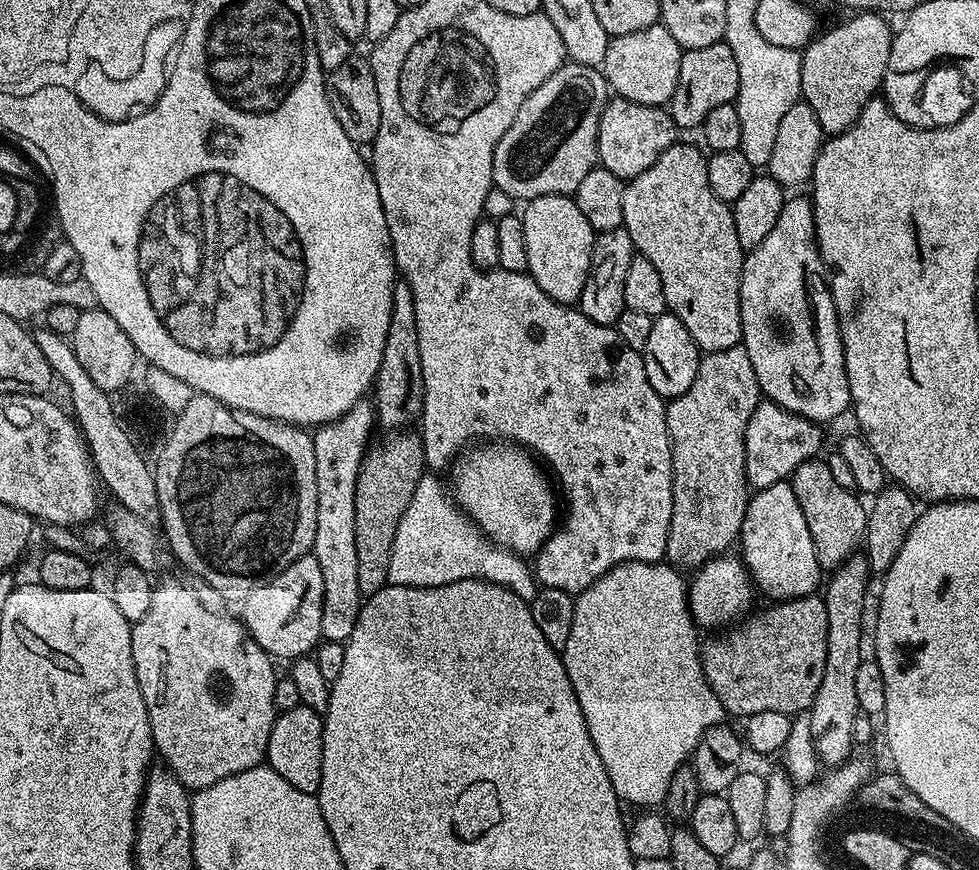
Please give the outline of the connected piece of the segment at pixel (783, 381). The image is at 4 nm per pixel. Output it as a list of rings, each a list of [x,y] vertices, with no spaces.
[[[807,195],[785,199],[782,206],[782,214],[778,214],[778,222],[774,222],[770,234],[762,238],[757,248],[751,249],[745,255],[742,274],[740,275],[740,313],[742,314],[742,346],[746,354],[750,354],[750,363],[754,365],[754,374],[758,378],[758,386],[761,393],[767,399],[773,400],[778,406],[782,406],[788,412],[798,414],[802,418],[812,420],[814,423],[824,426],[827,420],[836,420],[843,412],[849,411],[852,403],[848,375],[846,374],[846,362],[844,361],[844,347],[840,337],[840,323],[836,317],[836,307],[832,301],[832,289],[829,277],[826,275],[824,260],[820,256],[820,247],[816,244],[816,223],[814,222],[814,210],[812,201]]]

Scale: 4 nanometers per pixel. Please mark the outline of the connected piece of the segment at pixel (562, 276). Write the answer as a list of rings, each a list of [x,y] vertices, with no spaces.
[[[571,195],[539,196],[527,201],[523,208],[528,275],[550,294],[550,298],[554,298],[554,302],[575,305],[586,286],[597,233],[592,231],[590,222],[586,222]]]

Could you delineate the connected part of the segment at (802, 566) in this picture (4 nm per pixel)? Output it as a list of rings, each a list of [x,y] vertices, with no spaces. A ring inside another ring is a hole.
[[[788,480],[774,482],[774,486],[766,486],[749,495],[746,514],[742,518],[738,555],[743,560],[753,585],[759,591],[761,588],[769,596],[769,601],[797,600],[803,596],[813,595],[821,587],[822,569],[818,562],[818,554],[814,554],[814,538],[810,538],[810,526],[806,526],[802,506],[798,506],[798,498],[794,498],[794,490]]]

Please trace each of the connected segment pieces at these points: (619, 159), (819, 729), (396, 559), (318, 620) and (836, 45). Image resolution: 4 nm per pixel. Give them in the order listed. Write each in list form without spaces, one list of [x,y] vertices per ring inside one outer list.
[[[616,96],[609,99],[604,107],[602,118],[598,122],[598,164],[610,170],[625,182],[634,179],[642,170],[650,170],[662,153],[677,143],[678,129],[672,113],[667,107],[658,104],[630,102],[626,98]]]
[[[852,556],[829,576],[832,577],[829,580],[827,577],[822,592],[826,606],[826,671],[822,673],[822,686],[818,686],[818,694],[814,694],[814,702],[806,715],[817,761],[821,765],[828,764],[824,766],[839,766],[853,755],[852,723],[861,711],[856,683],[860,680],[860,639],[864,636],[860,619],[864,616],[864,595],[868,592],[870,577],[868,557]]]
[[[426,474],[418,482],[418,490],[414,490],[414,498],[406,506],[406,514],[402,514],[402,522],[398,522],[398,534],[394,534],[394,546],[390,550],[390,574],[388,584],[410,586],[411,588],[437,588],[450,582],[463,580],[488,580],[508,588],[518,598],[531,602],[538,591],[538,581],[533,569],[526,565],[525,557],[492,543],[478,525],[464,513],[451,495],[435,480],[435,475]]]
[[[309,554],[286,566],[286,570],[282,570],[282,574],[274,579],[250,590],[250,594],[246,594],[239,605],[238,616],[264,652],[277,661],[291,662],[300,656],[309,655],[321,643],[323,593],[318,558]]]
[[[857,11],[849,16],[849,20],[834,25],[829,32],[821,31],[806,45],[800,58],[803,103],[814,110],[818,126],[822,126],[828,136],[839,136],[855,124],[866,102],[881,91],[886,66],[890,62],[894,28],[884,21],[887,19],[874,11]]]

